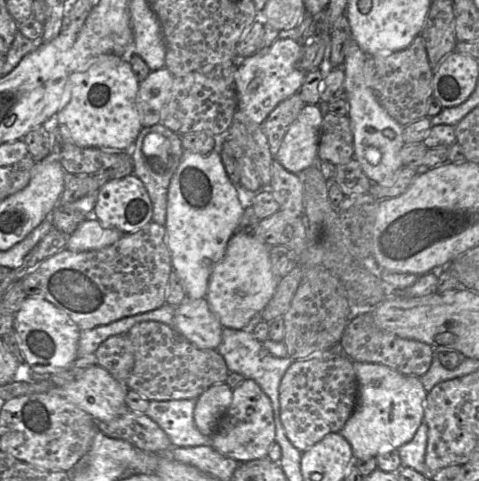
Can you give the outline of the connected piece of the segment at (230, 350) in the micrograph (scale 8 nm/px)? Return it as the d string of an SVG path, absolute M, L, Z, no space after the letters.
M224 327L222 331L222 340L217 348L218 352L224 358L228 370L236 372L245 377L245 379L254 380L264 391L271 401L275 426L277 426L276 419L280 419L280 402L279 402L279 386L281 380L293 363L293 359L289 356L278 358L272 356L251 333L250 330L233 329Z

